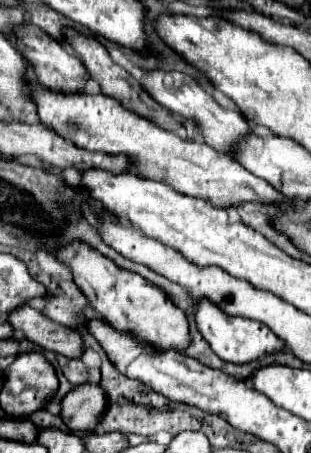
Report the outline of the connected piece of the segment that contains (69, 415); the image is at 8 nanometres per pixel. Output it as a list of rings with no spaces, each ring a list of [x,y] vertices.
[[[80,384],[64,396],[60,416],[70,430],[88,432],[100,424],[100,414],[104,414],[106,404],[108,400],[100,384]]]

